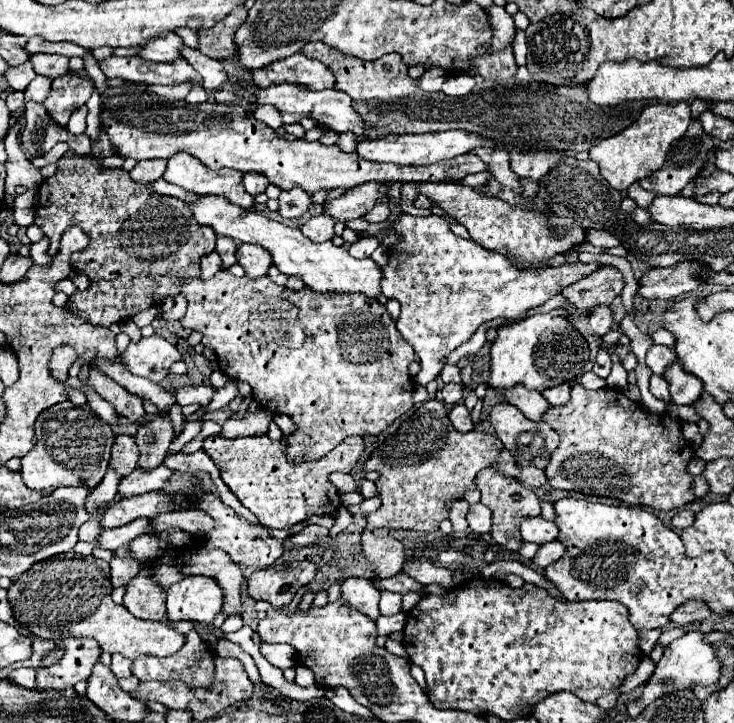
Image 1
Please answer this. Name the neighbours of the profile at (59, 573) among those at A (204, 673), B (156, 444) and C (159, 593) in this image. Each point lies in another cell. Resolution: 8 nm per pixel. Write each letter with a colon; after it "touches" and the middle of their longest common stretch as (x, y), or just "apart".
A: touches (163, 656)
B: apart
C: touches (140, 618)

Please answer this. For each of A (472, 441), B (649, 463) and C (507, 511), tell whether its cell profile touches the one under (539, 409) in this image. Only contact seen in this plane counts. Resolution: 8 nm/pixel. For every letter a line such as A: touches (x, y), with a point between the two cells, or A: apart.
A: apart
B: touches (546, 413)
C: apart

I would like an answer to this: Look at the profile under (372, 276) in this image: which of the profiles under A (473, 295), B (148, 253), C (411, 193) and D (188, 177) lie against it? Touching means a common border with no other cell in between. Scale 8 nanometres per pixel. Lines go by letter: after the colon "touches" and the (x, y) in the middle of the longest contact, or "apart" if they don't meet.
A: touches (382, 279)
B: touches (199, 222)
C: apart
D: touches (227, 200)

